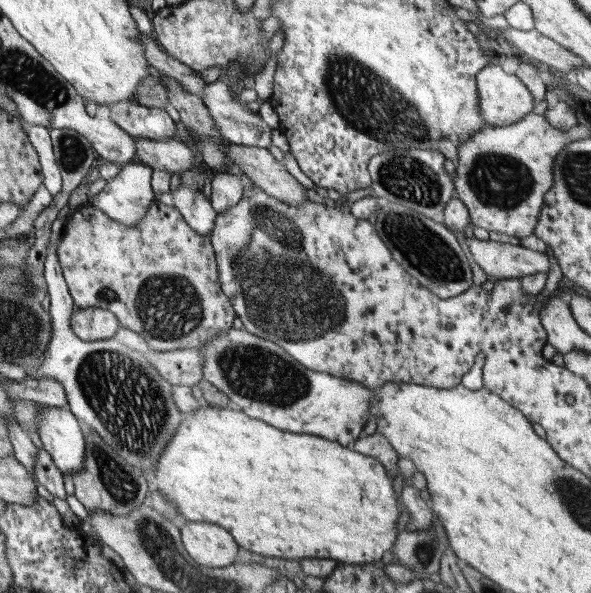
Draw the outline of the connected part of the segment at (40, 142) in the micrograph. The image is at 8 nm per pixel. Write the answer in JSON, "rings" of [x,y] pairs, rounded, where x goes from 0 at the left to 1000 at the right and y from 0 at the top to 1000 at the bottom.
{"rings":[[[47,212],[44,229],[51,236],[51,246],[58,246],[64,256],[64,270],[71,280],[71,304],[74,304],[71,314],[85,324],[85,331],[102,327],[105,324],[105,310],[102,310],[105,300],[102,300],[102,290],[91,273],[91,250],[88,250],[88,236],[85,236],[85,219],[78,219],[71,212]]]}

